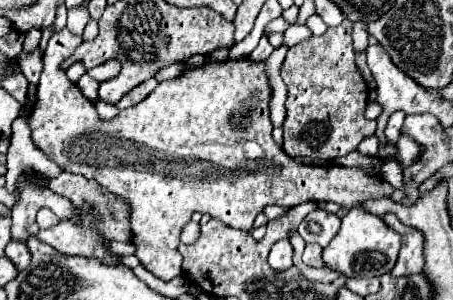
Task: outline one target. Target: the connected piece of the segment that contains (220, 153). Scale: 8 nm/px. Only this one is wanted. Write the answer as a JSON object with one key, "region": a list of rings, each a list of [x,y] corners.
{"region":[[[67,28],[54,33],[49,39],[37,86],[37,104],[29,116],[29,126],[33,132],[31,138],[37,148],[41,148],[61,170],[95,178],[105,190],[115,196],[123,196],[129,202],[133,244],[137,248],[135,256],[161,280],[182,275],[183,257],[177,248],[181,228],[191,220],[193,212],[209,214],[231,228],[251,230],[255,216],[267,204],[291,208],[311,200],[335,202],[341,208],[363,208],[367,200],[389,198],[395,190],[387,180],[369,176],[363,168],[339,164],[305,166],[289,158],[271,138],[273,124],[269,120],[269,102],[273,90],[265,74],[265,62],[255,62],[249,58],[207,62],[199,68],[185,70],[177,78],[159,82],[159,86],[145,100],[121,110],[115,118],[99,120],[93,102],[79,92],[79,88],[67,78],[66,71],[60,68],[82,41]]]}

